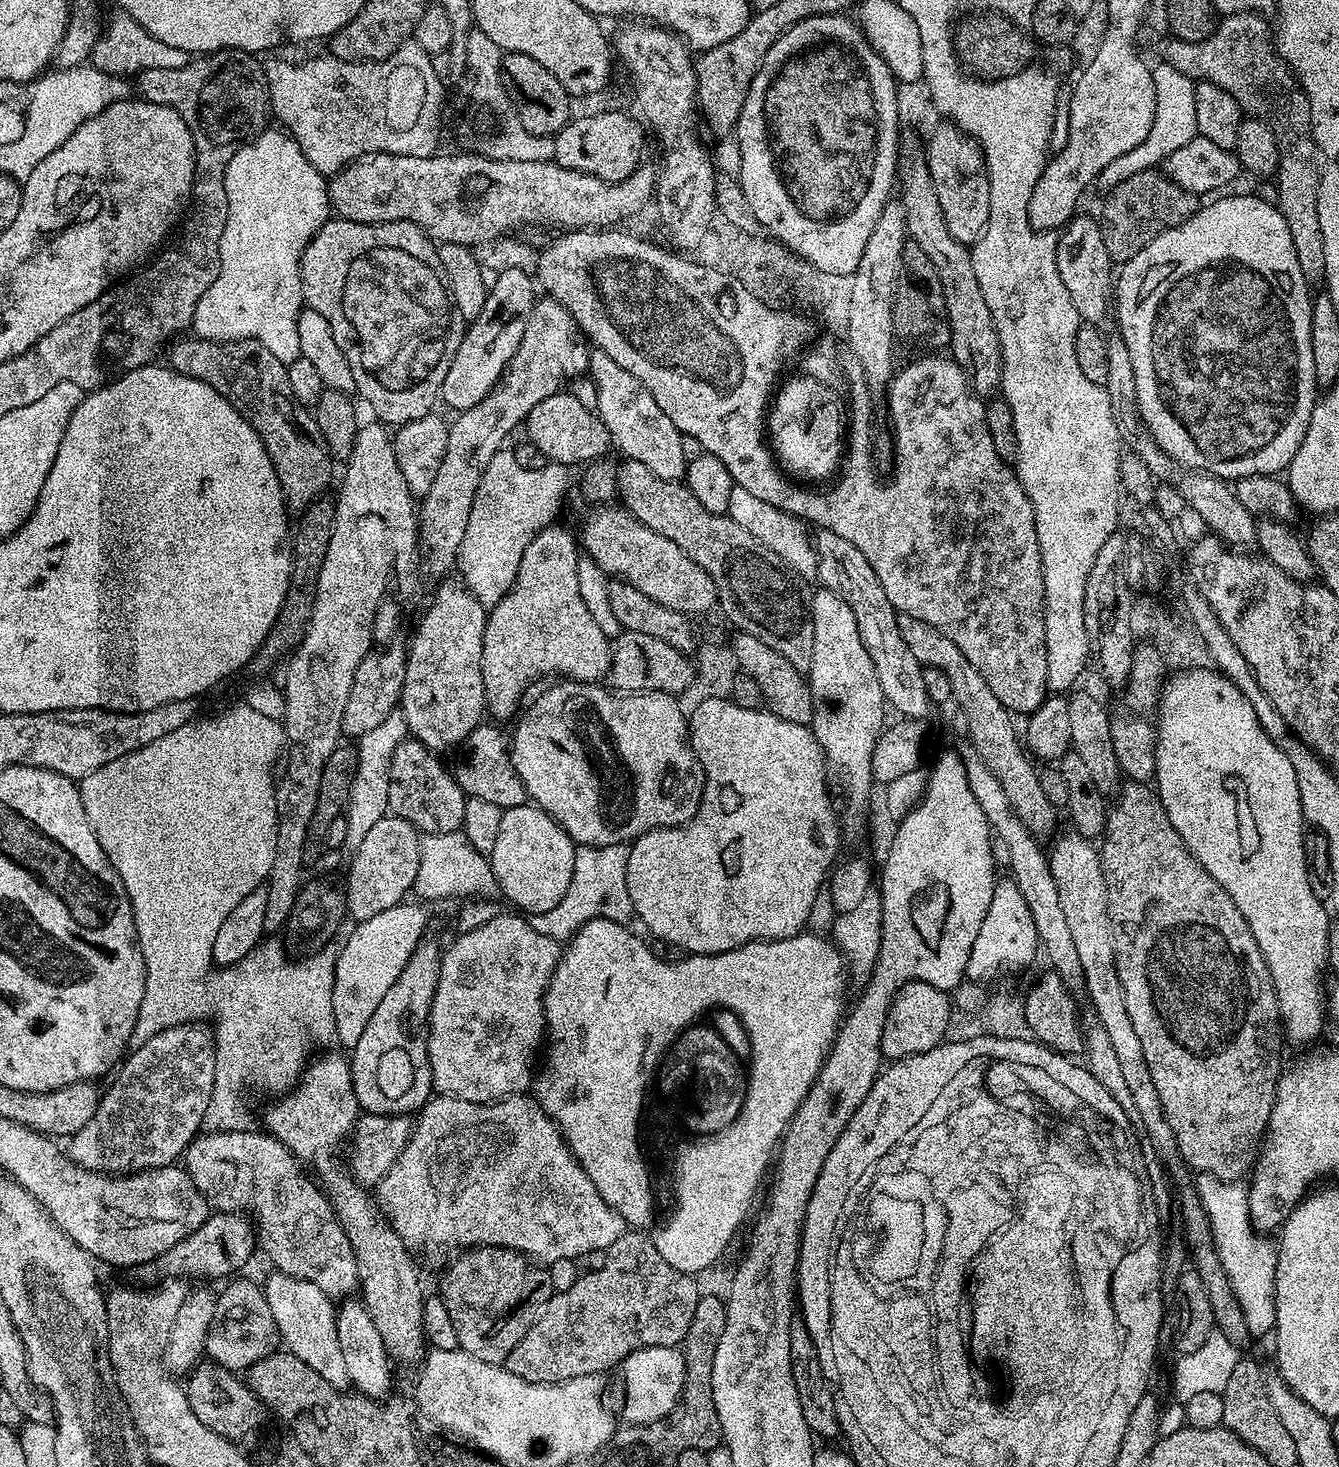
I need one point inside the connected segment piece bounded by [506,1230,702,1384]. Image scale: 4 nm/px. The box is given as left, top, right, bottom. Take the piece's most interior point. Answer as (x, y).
(626, 1305)

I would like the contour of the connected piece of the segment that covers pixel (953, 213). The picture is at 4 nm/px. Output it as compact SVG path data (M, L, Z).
M951 122L941 123L927 137L926 155L934 190L938 190L938 206L946 218L946 230L959 244L971 246L983 233L990 214L990 190L984 152L976 140L961 132Z

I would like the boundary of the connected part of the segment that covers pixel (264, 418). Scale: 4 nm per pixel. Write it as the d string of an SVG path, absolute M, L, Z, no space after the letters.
M188 338L177 339L167 349L167 363L173 372L198 378L206 382L206 386L218 390L218 394L222 394L222 398L226 398L230 406L250 422L252 429L262 438L266 454L270 454L285 505L292 510L304 510L317 498L323 497L332 480L334 461L328 455L328 447L313 413L293 400L286 365L256 340L184 339Z

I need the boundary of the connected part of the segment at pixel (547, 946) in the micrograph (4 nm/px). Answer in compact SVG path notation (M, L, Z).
M498 914L486 922L486 926L478 926L478 930L460 932L457 940L449 948L443 949L440 957L440 975L435 977L432 989L432 1005L428 1015L428 1057L432 1071L432 1087L441 1096L457 1096L459 1100L475 1104L495 1104L497 1100L507 1100L510 1096L527 1093L534 1079L534 1065L537 1063L536 1051L541 1051L542 1041L546 1036L544 1027L544 995L550 986L550 978L560 961L561 941L546 938L546 934L538 934L534 930L531 919L523 915L504 916Z

